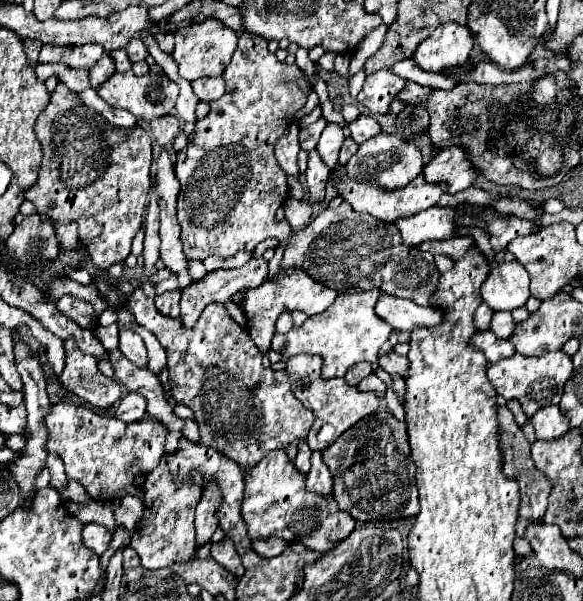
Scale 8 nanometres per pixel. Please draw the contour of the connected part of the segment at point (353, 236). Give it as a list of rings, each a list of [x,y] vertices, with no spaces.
[[[346,201],[338,209],[324,209],[308,227],[290,237],[280,269],[302,269],[314,281],[338,293],[380,287],[384,293],[410,299],[416,305],[432,305],[432,295],[440,279],[434,255],[406,247],[394,223],[382,223],[372,215],[356,213]]]

